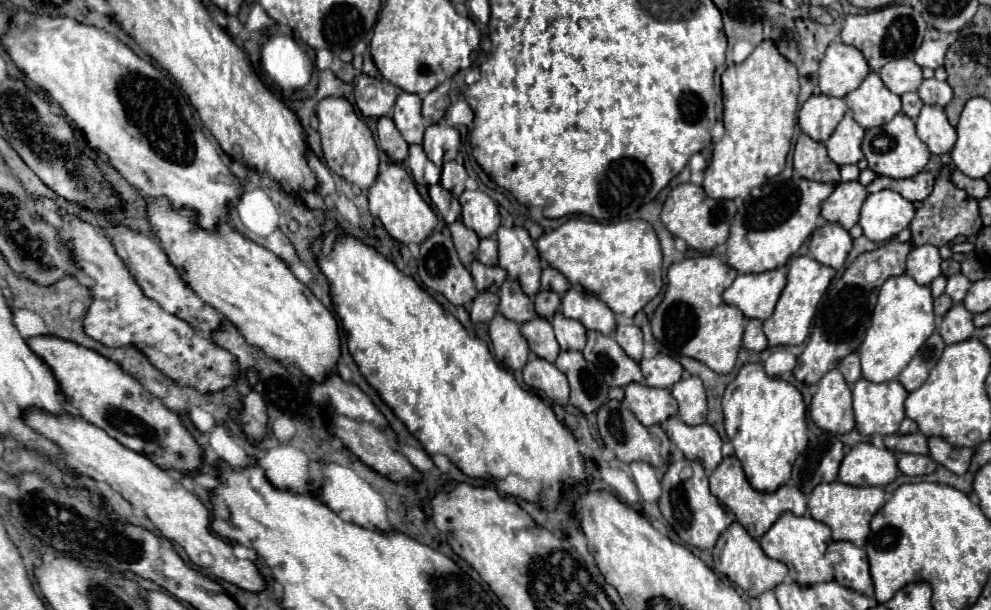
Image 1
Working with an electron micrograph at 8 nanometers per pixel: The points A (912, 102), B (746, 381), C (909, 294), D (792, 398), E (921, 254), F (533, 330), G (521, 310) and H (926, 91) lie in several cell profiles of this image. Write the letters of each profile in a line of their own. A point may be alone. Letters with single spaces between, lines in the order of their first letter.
A
B D
C
E
F
G
H

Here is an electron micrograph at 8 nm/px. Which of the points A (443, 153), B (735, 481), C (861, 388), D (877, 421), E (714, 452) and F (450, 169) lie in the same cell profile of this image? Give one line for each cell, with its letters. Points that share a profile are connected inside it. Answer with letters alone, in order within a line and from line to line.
A
B
C D
E
F

